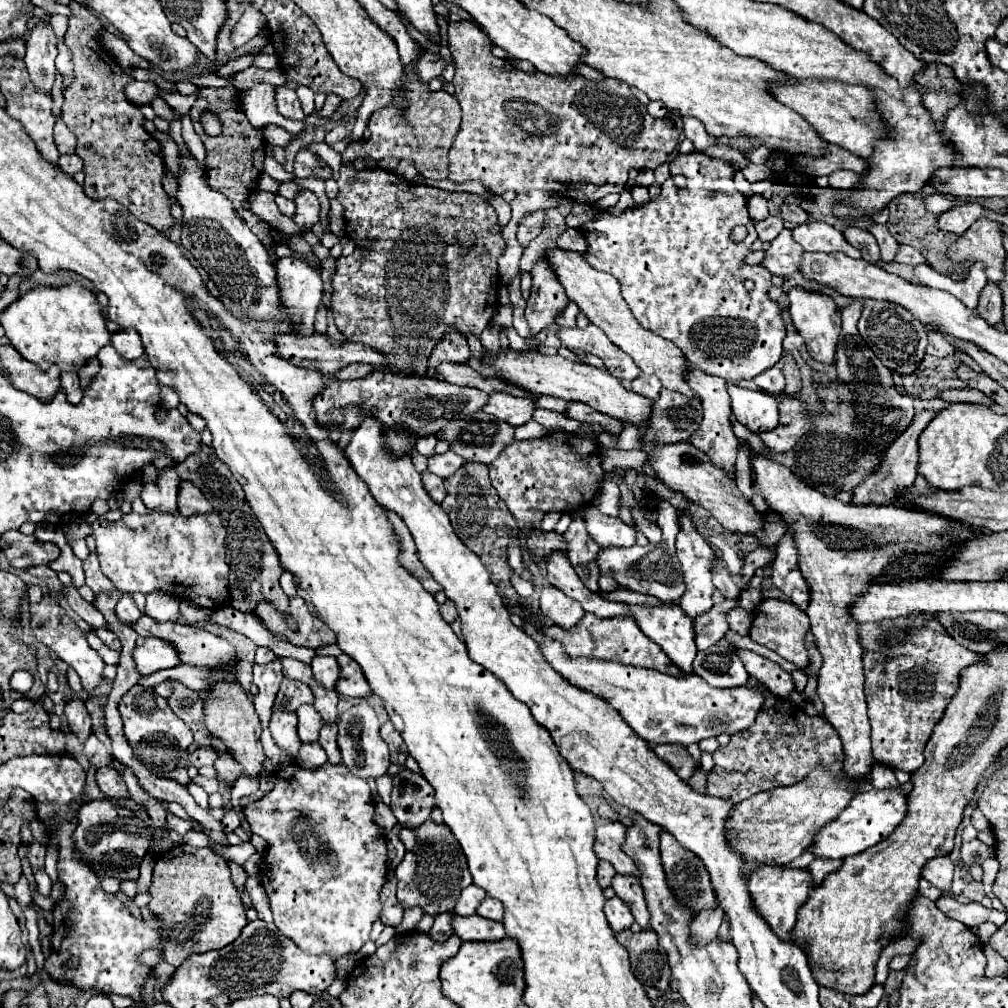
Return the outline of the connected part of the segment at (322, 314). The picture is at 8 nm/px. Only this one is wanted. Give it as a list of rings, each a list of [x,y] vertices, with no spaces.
[[[321,304],[321,306],[317,308],[315,331],[319,334],[327,334],[327,326],[327,308],[325,308],[325,304]]]

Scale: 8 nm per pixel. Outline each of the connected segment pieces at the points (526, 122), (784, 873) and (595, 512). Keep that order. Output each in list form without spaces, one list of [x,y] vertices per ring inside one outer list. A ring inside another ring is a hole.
[[[467,20],[467,22],[449,22],[449,32],[447,32],[447,46],[451,50],[451,56],[455,58],[455,76],[453,76],[453,86],[455,86],[455,98],[461,104],[461,112],[463,112],[463,120],[461,120],[461,128],[459,134],[453,140],[453,146],[449,150],[449,180],[451,182],[469,182],[469,180],[479,180],[485,188],[489,188],[493,194],[501,196],[505,190],[515,190],[515,192],[523,192],[523,190],[549,190],[549,192],[557,192],[561,196],[567,196],[569,190],[569,198],[575,202],[595,202],[599,198],[603,198],[605,194],[611,192],[621,192],[625,188],[625,184],[621,184],[621,176],[627,176],[629,168],[657,168],[659,164],[667,162],[669,156],[673,154],[677,142],[679,142],[679,132],[673,124],[673,120],[669,118],[651,118],[645,110],[645,106],[631,94],[629,86],[619,82],[619,80],[603,80],[603,82],[593,82],[593,80],[585,80],[583,76],[571,76],[571,78],[551,78],[545,74],[535,74],[529,76],[521,70],[517,70],[511,62],[501,60],[497,56],[491,54],[491,46],[489,46],[489,38],[487,34],[483,34],[483,30]]]
[[[759,864],[759,868],[749,878],[749,888],[751,888],[751,896],[755,898],[755,906],[757,906],[759,914],[763,914],[767,924],[773,928],[773,932],[781,940],[789,942],[789,932],[795,926],[797,910],[807,902],[809,894],[815,888],[813,876],[809,874],[809,870],[807,868],[775,866],[775,864],[771,864],[771,866]]]
[[[589,506],[585,510],[583,520],[589,536],[599,546],[633,546],[635,544],[635,530],[619,518],[601,514],[597,506]]]

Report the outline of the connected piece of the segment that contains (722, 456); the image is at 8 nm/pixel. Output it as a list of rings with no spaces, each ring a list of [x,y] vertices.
[[[689,366],[689,374],[687,374],[691,388],[697,392],[697,396],[703,402],[703,422],[699,426],[699,430],[691,436],[691,444],[697,446],[699,450],[703,450],[707,456],[711,456],[711,460],[719,466],[723,466],[729,474],[735,474],[735,456],[739,450],[739,438],[733,432],[733,424],[731,424],[731,402],[729,402],[729,394],[727,394],[727,382],[719,376],[711,376],[701,372],[695,366]]]

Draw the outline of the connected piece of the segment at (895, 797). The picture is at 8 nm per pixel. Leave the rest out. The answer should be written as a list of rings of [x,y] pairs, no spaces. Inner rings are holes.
[[[869,788],[865,792],[855,794],[847,810],[843,810],[843,814],[835,818],[835,822],[829,822],[827,826],[823,826],[823,830],[815,836],[815,842],[811,848],[819,858],[823,856],[845,858],[849,854],[859,854],[871,848],[873,844],[881,842],[883,838],[887,838],[901,824],[905,816],[907,816],[907,794],[901,788],[885,788],[885,790]]]

